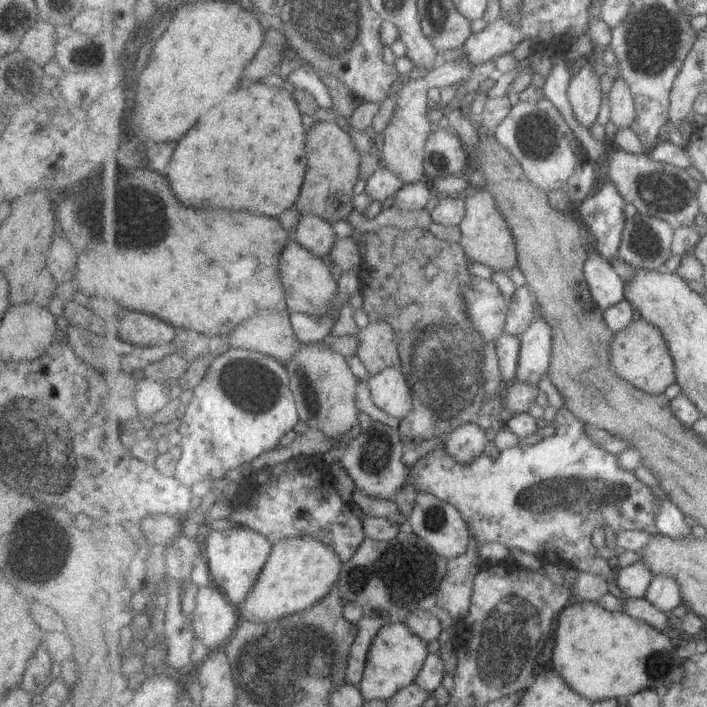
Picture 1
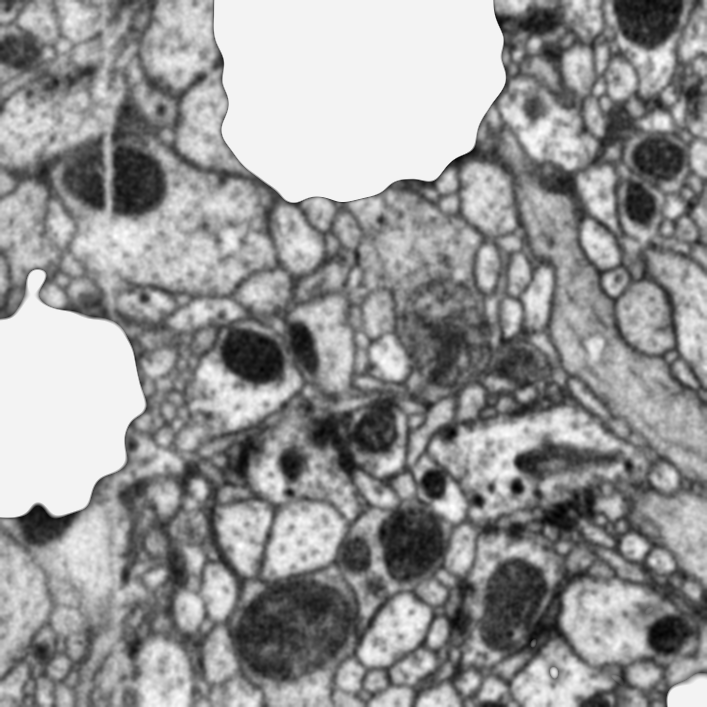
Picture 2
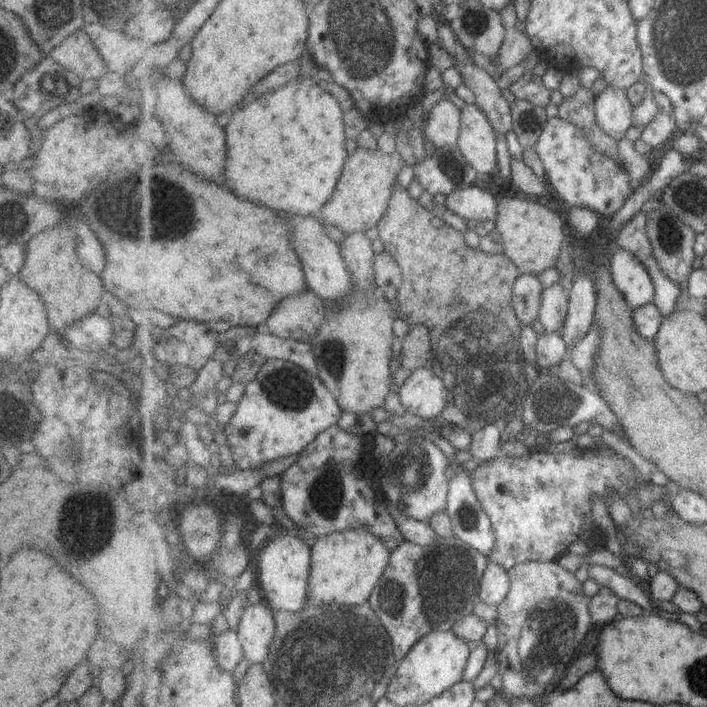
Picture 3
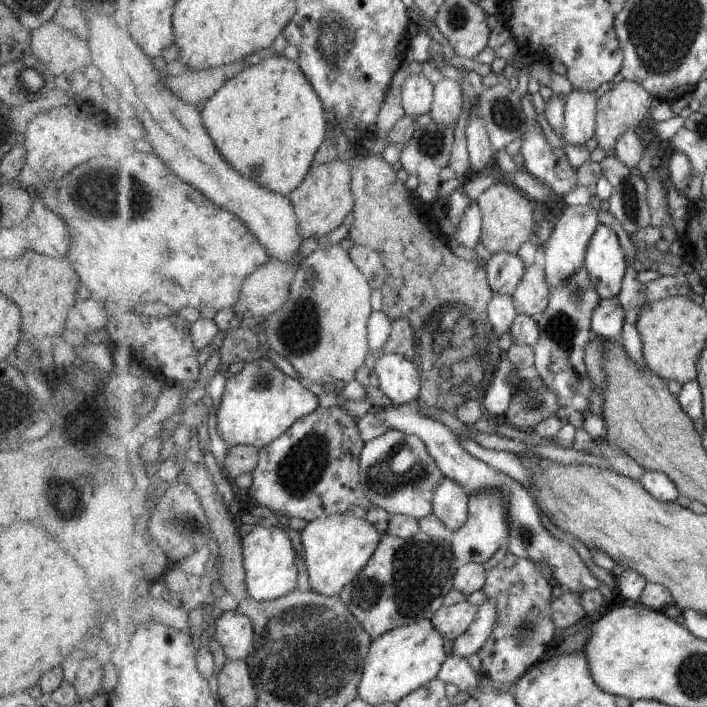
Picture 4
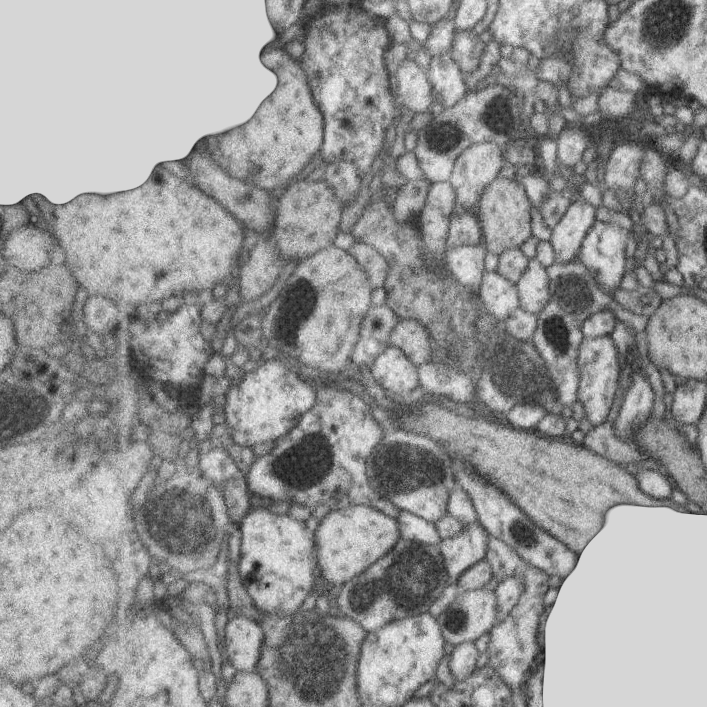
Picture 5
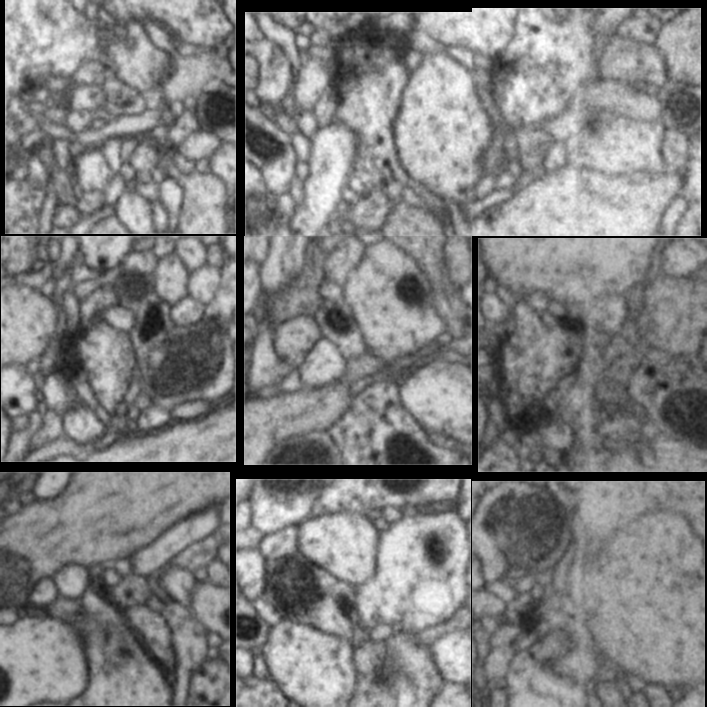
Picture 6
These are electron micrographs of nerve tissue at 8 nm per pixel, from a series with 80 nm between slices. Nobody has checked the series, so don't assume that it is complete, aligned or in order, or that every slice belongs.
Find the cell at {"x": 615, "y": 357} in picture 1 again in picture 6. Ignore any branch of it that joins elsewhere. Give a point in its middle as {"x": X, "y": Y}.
{"x": 13, "y": 324}

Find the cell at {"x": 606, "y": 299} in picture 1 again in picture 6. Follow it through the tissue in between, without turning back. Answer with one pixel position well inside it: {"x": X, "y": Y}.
{"x": 104, "y": 240}

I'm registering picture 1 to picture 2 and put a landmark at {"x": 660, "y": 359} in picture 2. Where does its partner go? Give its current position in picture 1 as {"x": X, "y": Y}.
{"x": 660, "y": 394}

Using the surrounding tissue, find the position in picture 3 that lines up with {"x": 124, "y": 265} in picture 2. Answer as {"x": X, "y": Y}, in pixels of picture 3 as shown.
{"x": 161, "y": 297}

